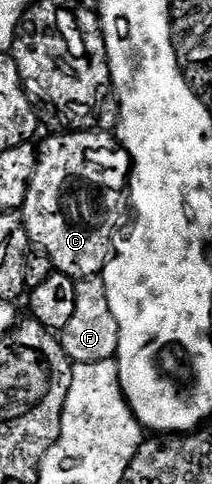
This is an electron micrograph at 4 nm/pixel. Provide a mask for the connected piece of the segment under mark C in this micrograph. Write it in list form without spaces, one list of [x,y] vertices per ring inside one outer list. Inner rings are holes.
[[[94,130],[67,131],[64,135],[49,136],[43,147],[41,143],[38,148],[39,164],[29,185],[27,200],[21,208],[32,244],[49,253],[58,274],[67,275],[76,281],[102,276],[103,266],[113,254],[115,230],[123,219],[125,196],[129,191],[131,177],[131,154],[110,130]]]

